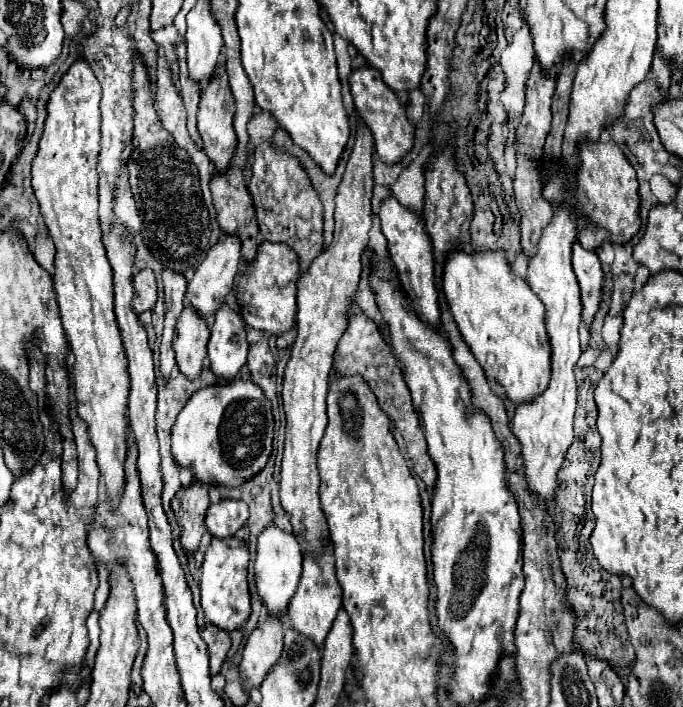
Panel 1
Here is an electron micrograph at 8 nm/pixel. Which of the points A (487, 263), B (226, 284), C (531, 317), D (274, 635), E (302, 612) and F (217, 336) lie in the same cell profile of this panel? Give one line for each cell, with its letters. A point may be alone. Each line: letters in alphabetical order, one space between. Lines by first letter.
A C
B
D
E
F

